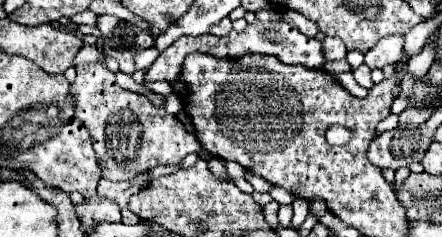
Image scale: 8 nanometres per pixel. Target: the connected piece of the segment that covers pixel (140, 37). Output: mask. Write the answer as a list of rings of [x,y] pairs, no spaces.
[[[97,16],[97,28],[103,36],[103,52],[119,62],[119,70],[123,74],[133,74],[135,54],[139,50],[153,48],[155,44],[155,38],[149,32],[115,16]]]

